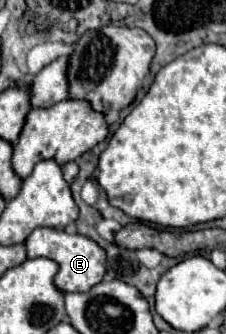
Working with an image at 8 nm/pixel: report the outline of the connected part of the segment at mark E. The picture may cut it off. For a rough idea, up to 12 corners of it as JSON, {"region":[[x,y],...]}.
{"region":[[35,228],[27,258],[59,264],[63,292],[105,276],[105,250],[79,232]]}

